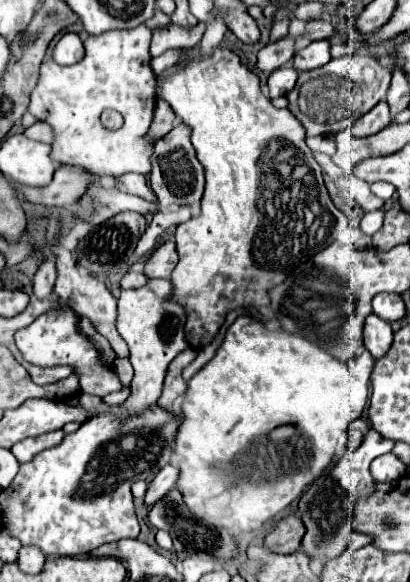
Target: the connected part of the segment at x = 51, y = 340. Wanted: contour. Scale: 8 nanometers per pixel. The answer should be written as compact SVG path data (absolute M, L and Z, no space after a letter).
M64 303L54 311L42 313L32 325L20 329L16 335L16 347L24 355L26 361L40 365L40 367L54 367L54 365L70 365L74 367L74 375L80 379L80 391L94 395L94 397L104 397L108 393L120 391L122 383L118 379L118 373L114 371L114 365L106 363L102 359L102 353L96 349L96 345L80 333L78 327L78 315Z

